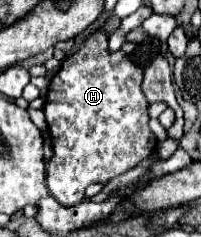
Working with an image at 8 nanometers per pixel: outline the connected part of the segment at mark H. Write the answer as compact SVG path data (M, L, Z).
M97 29L87 35L81 49L73 55L67 55L61 63L61 69L49 83L45 117L53 139L53 157L47 167L47 189L61 205L77 205L85 197L85 189L91 183L107 183L109 179L123 175L133 169L137 163L147 159L159 145L157 137L149 129L147 99L143 95L143 69L135 65L129 55L109 51L107 31Z

